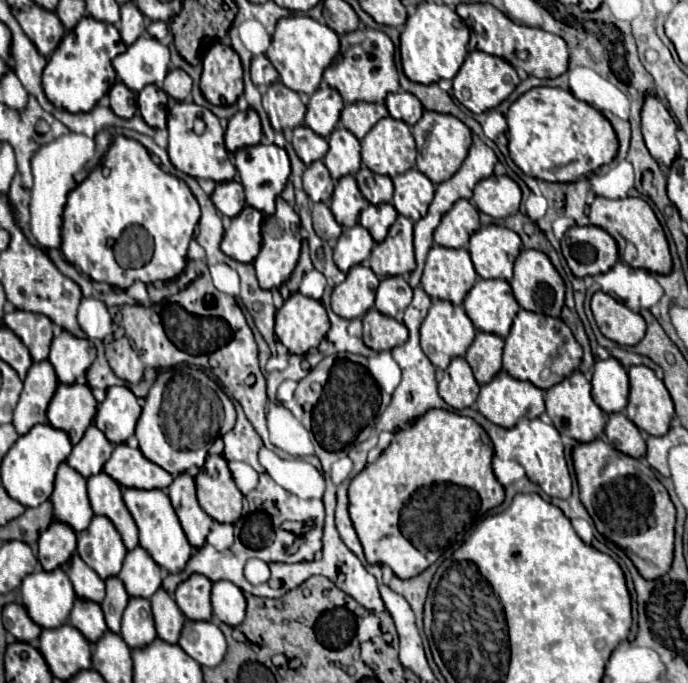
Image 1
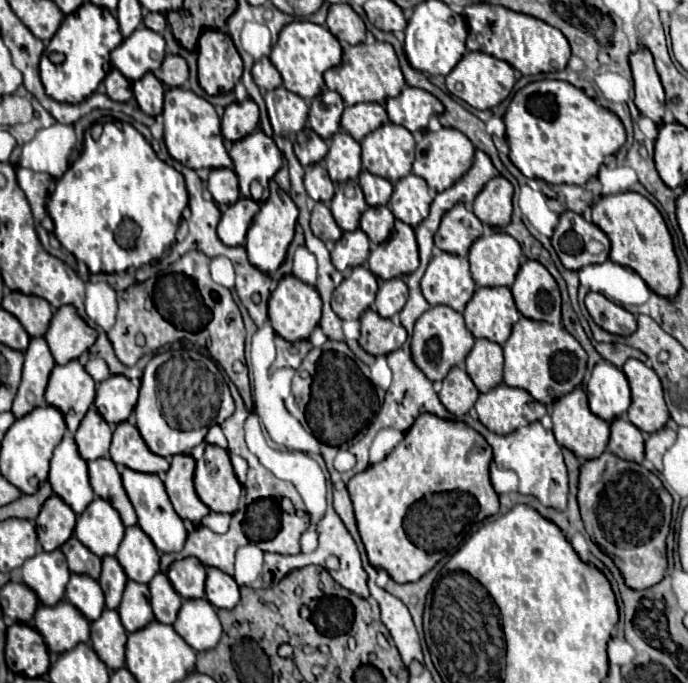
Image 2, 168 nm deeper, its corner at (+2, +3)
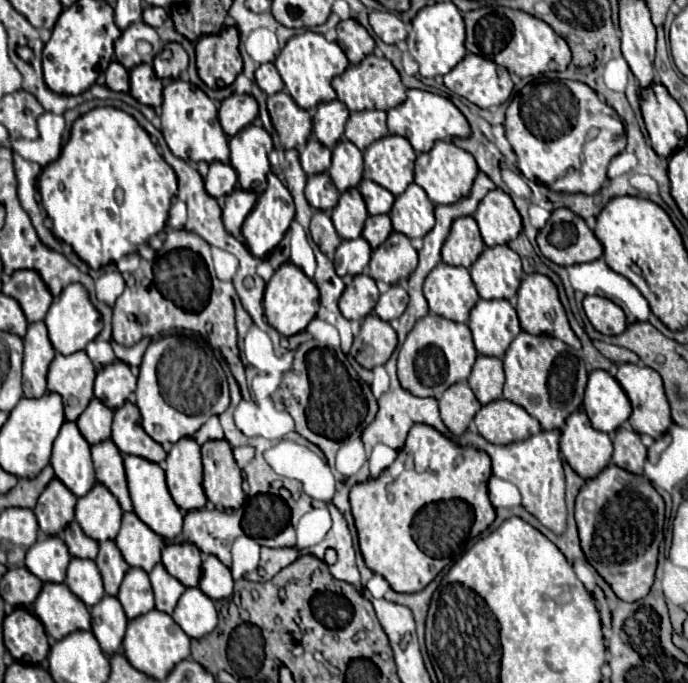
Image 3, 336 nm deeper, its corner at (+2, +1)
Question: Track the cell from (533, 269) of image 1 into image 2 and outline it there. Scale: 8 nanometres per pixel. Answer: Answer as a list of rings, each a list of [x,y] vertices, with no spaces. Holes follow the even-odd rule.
[[[524,261],[516,281],[512,285],[512,295],[518,311],[534,321],[546,321],[560,325],[560,291],[554,277],[538,261]]]

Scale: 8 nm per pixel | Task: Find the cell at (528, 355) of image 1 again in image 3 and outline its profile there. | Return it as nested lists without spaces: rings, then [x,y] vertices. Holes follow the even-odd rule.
[[[520,331],[520,335],[506,349],[502,363],[506,373],[504,399],[524,407],[540,421],[542,429],[560,429],[566,417],[582,405],[588,373],[580,353],[568,347],[564,341],[548,335],[530,335]]]

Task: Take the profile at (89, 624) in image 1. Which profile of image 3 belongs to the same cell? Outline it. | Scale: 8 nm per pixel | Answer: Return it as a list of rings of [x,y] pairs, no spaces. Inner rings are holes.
[[[74,557],[68,565],[66,581],[64,581],[70,591],[88,607],[96,605],[104,597],[104,587],[102,587],[102,577],[94,561],[90,559],[78,559]]]

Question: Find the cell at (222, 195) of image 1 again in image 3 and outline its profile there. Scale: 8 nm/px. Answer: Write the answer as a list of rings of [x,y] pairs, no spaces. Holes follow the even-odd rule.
[[[220,161],[210,163],[210,171],[204,181],[206,181],[206,191],[216,199],[222,195],[230,195],[238,183],[236,171],[232,171],[232,165],[220,163]]]

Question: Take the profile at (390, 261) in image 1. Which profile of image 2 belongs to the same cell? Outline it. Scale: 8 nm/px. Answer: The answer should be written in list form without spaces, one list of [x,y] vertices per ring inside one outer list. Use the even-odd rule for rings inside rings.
[[[396,221],[388,241],[380,245],[372,245],[368,265],[370,271],[384,281],[416,271],[418,245],[416,245],[414,229],[402,221]]]

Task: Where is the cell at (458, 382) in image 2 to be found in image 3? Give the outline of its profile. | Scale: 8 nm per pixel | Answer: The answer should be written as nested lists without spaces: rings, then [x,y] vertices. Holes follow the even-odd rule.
[[[464,381],[448,387],[448,391],[444,391],[444,395],[438,399],[438,405],[444,425],[454,435],[462,435],[468,423],[474,419],[476,411],[480,409],[480,401],[472,393],[470,385]]]

